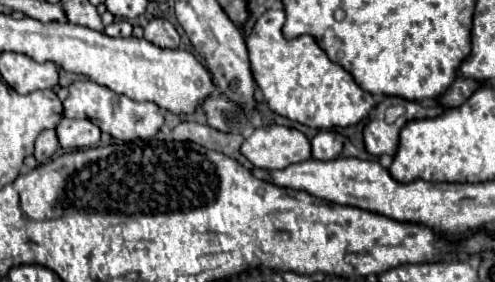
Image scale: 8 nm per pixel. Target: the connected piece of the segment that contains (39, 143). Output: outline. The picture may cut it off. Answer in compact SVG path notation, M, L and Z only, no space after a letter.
M48 129L48 131L42 131L36 139L36 147L34 147L34 157L38 163L46 163L58 149L58 139L56 139L56 133L54 129Z

